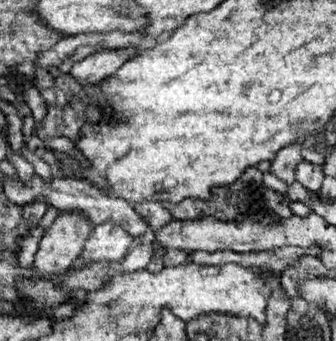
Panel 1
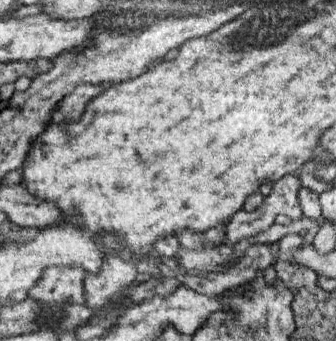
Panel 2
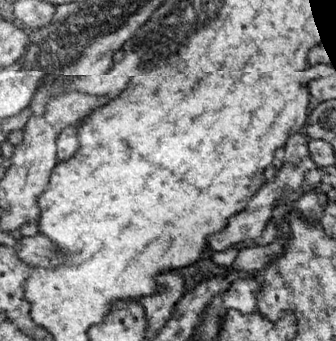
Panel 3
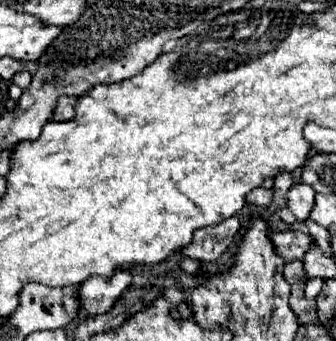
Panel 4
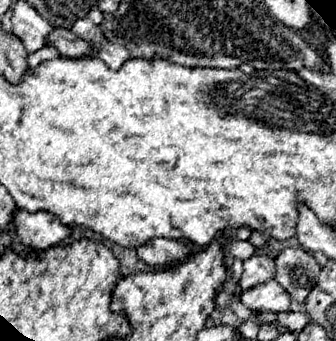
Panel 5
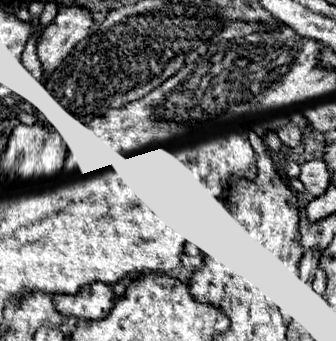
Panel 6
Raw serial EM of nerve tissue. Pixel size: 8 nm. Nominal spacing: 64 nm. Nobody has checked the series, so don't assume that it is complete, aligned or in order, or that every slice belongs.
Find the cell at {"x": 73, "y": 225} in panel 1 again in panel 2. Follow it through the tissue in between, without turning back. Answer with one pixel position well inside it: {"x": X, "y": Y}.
{"x": 62, "y": 286}

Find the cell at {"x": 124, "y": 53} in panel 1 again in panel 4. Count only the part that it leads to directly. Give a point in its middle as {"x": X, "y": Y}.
{"x": 65, "y": 110}

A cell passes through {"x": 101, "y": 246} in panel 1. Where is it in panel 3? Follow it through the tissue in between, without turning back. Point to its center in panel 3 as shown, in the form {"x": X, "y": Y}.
{"x": 159, "y": 307}

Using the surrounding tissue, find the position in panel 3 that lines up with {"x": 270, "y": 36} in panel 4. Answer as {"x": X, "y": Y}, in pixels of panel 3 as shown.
{"x": 205, "y": 10}

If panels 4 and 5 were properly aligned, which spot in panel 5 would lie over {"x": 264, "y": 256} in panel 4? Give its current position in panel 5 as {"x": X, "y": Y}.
{"x": 195, "y": 296}

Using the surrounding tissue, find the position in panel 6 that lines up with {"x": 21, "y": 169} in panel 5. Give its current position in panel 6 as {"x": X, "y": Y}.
{"x": 31, "y": 263}

